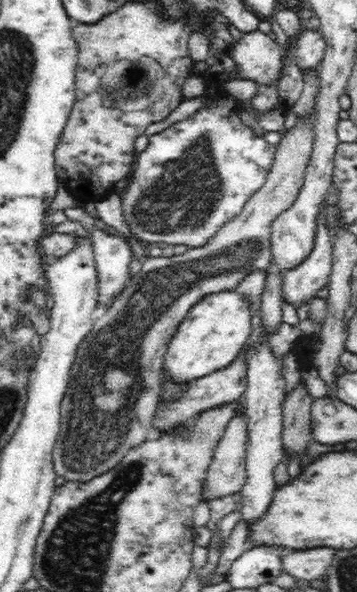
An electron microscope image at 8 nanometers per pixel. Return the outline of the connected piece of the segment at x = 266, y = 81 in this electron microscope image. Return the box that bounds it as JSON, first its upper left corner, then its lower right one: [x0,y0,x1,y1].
[234,30,283,86]

